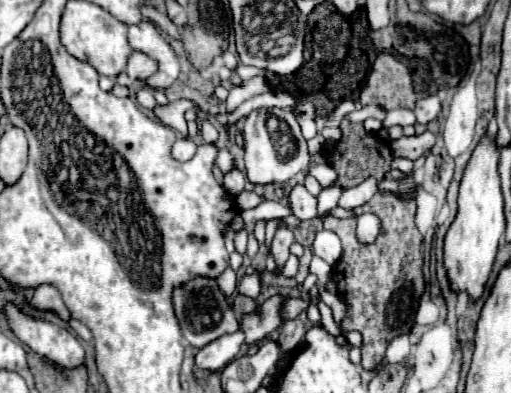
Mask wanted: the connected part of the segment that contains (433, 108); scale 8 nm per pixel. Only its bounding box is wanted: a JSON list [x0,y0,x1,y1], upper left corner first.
[414,95,442,123]

